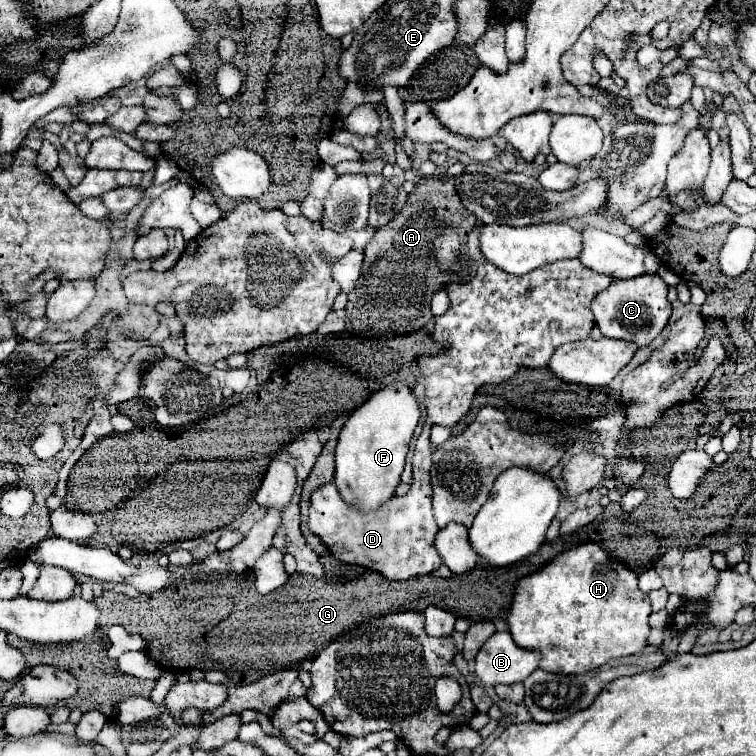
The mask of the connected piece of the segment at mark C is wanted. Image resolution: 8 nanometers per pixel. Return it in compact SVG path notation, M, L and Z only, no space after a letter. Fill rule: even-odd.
M644 274L636 276L632 280L620 280L612 282L606 290L602 290L596 300L592 300L592 314L594 322L600 328L600 332L608 338L622 338L636 342L640 348L650 344L668 324L672 304L666 298L668 286L664 280L656 274Z

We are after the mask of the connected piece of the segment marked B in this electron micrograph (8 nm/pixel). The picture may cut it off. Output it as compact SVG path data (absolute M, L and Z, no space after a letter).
M508 630L492 634L476 654L476 676L482 684L516 684L538 668L540 650L520 648Z

